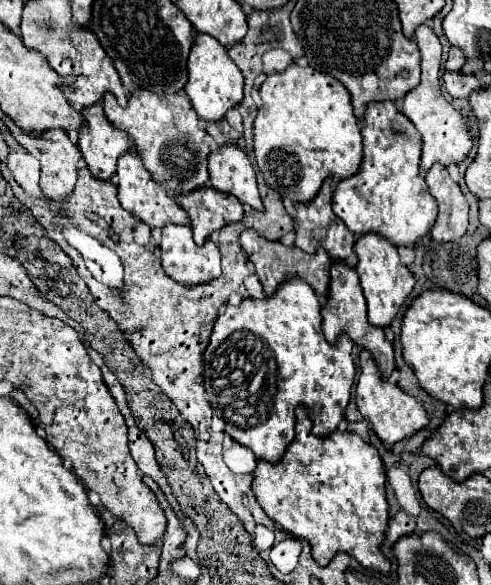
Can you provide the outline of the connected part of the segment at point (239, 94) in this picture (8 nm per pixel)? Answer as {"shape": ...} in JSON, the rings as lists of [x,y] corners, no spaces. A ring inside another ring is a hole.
{"shape":[[[211,35],[195,37],[195,45],[191,49],[187,69],[189,69],[189,79],[185,85],[185,93],[189,95],[193,109],[203,121],[219,121],[225,117],[225,113],[231,107],[243,101],[243,73],[231,61],[227,49]]]}

